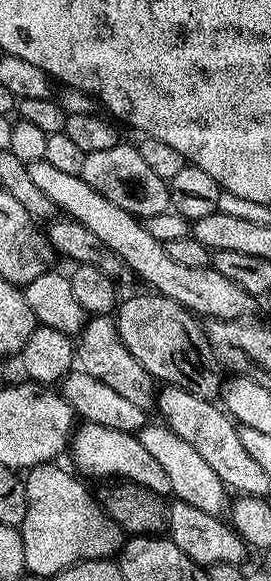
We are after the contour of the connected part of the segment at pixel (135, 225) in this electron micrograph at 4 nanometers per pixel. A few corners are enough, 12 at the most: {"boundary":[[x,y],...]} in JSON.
{"boundary":[[44,160],[32,182],[158,294],[202,319],[252,315],[212,265],[186,268],[131,212]]}

